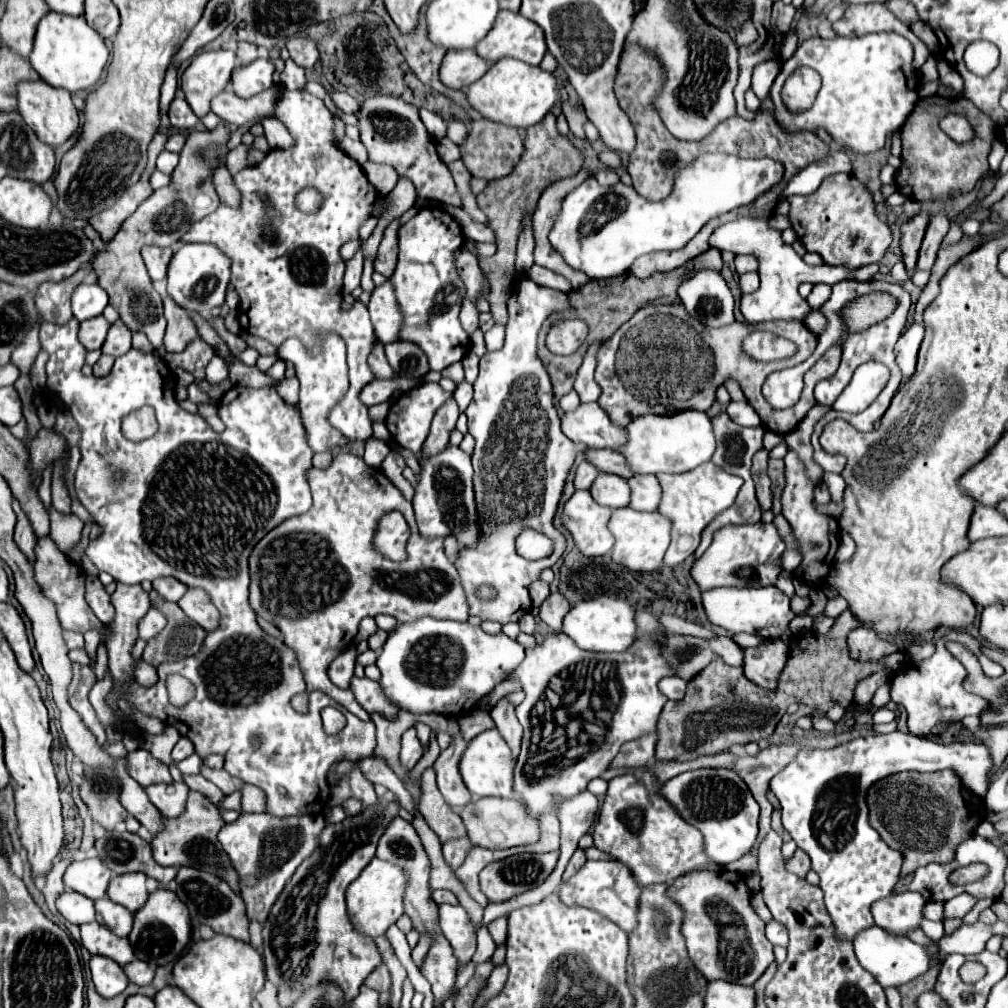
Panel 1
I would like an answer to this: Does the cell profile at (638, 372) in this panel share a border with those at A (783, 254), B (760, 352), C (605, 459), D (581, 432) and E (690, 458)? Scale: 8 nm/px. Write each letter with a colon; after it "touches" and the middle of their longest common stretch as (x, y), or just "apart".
A: touches (773, 320)
B: touches (775, 335)
C: apart
D: touches (607, 415)
E: touches (664, 413)

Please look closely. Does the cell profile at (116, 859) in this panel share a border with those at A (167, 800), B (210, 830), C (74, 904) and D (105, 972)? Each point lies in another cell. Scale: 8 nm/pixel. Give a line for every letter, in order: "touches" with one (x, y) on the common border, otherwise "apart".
A: apart
B: touches (156, 861)
C: apart
D: apart

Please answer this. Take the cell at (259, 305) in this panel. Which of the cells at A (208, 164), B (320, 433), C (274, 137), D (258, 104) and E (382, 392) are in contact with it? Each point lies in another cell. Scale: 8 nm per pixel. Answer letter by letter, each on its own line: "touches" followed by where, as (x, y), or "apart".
A: touches (201, 219)
B: touches (348, 387)
C: touches (287, 131)
D: touches (278, 103)
E: touches (361, 390)

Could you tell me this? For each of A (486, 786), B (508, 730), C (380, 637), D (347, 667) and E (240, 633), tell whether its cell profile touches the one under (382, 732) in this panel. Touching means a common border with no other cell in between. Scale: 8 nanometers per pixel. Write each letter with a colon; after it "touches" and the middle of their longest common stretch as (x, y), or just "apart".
A: apart
B: apart
C: apart
D: apart
E: touches (374, 736)

